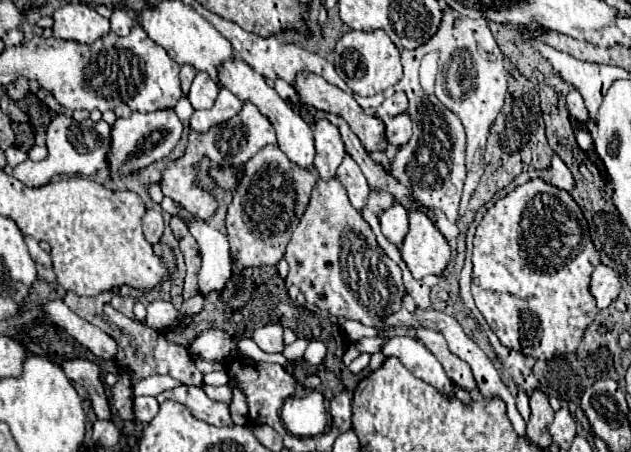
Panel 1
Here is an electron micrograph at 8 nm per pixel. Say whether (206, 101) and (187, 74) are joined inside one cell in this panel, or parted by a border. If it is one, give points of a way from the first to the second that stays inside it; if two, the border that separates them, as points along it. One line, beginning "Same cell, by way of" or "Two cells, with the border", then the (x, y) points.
Two cells, with the border (187, 98), (192, 81), (199, 72)

